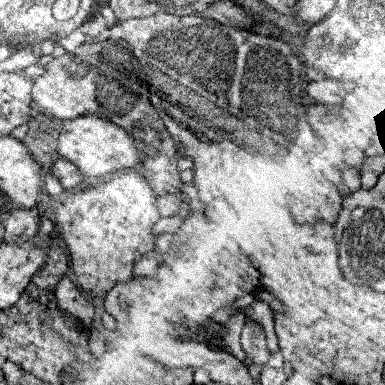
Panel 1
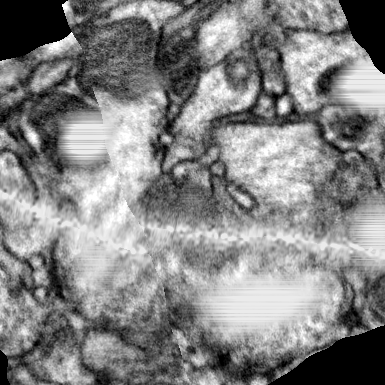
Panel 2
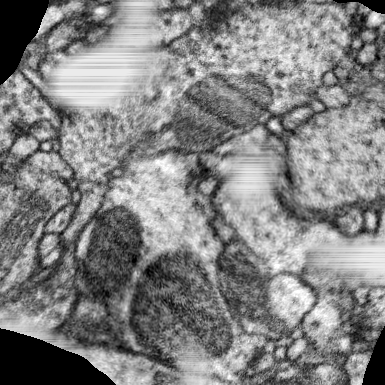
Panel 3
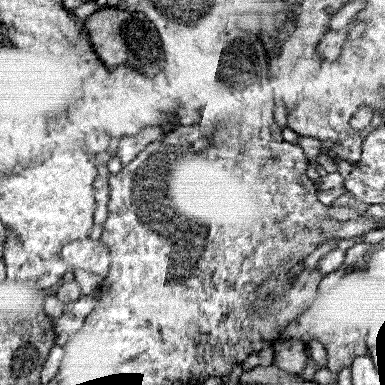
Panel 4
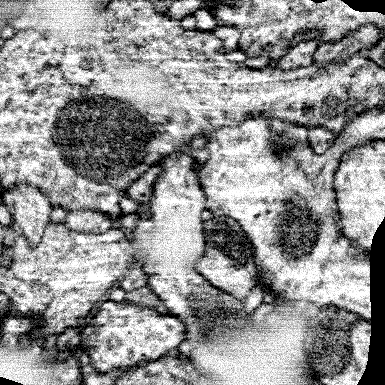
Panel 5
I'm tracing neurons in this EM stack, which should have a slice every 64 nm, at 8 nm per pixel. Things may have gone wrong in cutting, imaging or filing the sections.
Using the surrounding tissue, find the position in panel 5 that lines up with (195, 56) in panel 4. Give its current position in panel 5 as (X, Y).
(244, 192)

